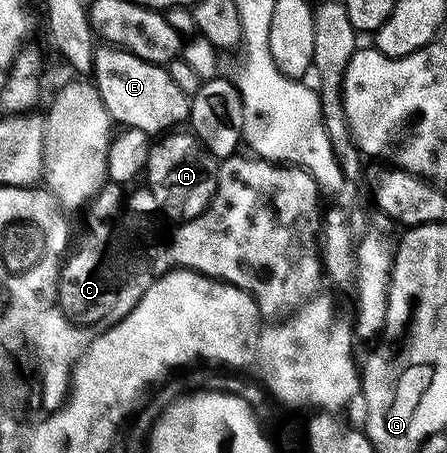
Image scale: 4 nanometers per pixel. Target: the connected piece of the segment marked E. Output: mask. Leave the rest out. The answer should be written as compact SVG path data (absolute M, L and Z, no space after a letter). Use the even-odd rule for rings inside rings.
M102 43L94 47L91 80L97 85L103 106L107 106L109 115L118 125L143 130L149 137L157 138L188 121L191 97L171 82L168 67L143 62L143 58L135 58L135 54L114 44Z

